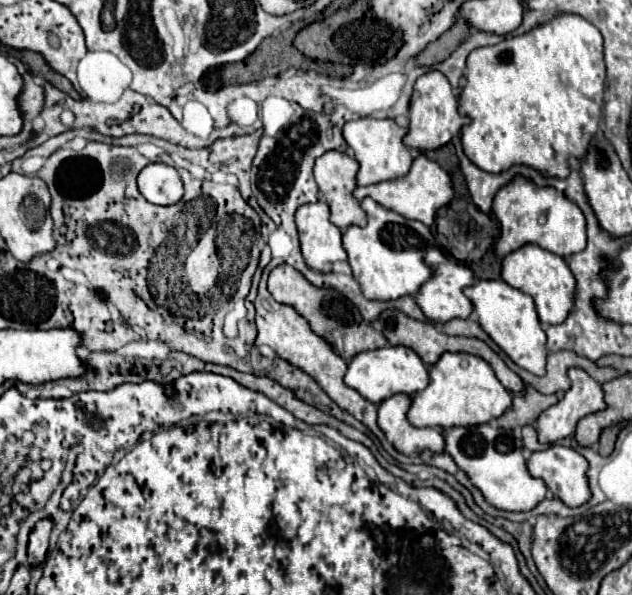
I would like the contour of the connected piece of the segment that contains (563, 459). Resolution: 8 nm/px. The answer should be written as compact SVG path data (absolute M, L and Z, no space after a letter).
M551 445L551 447L543 449L543 451L537 451L527 461L529 473L533 477L537 477L537 479L543 479L547 489L555 497L559 497L567 507L579 507L579 505L589 501L591 491L589 491L587 477L585 477L587 467L589 467L589 463L587 463L587 459L583 455L579 455L575 449L563 447L563 445Z

